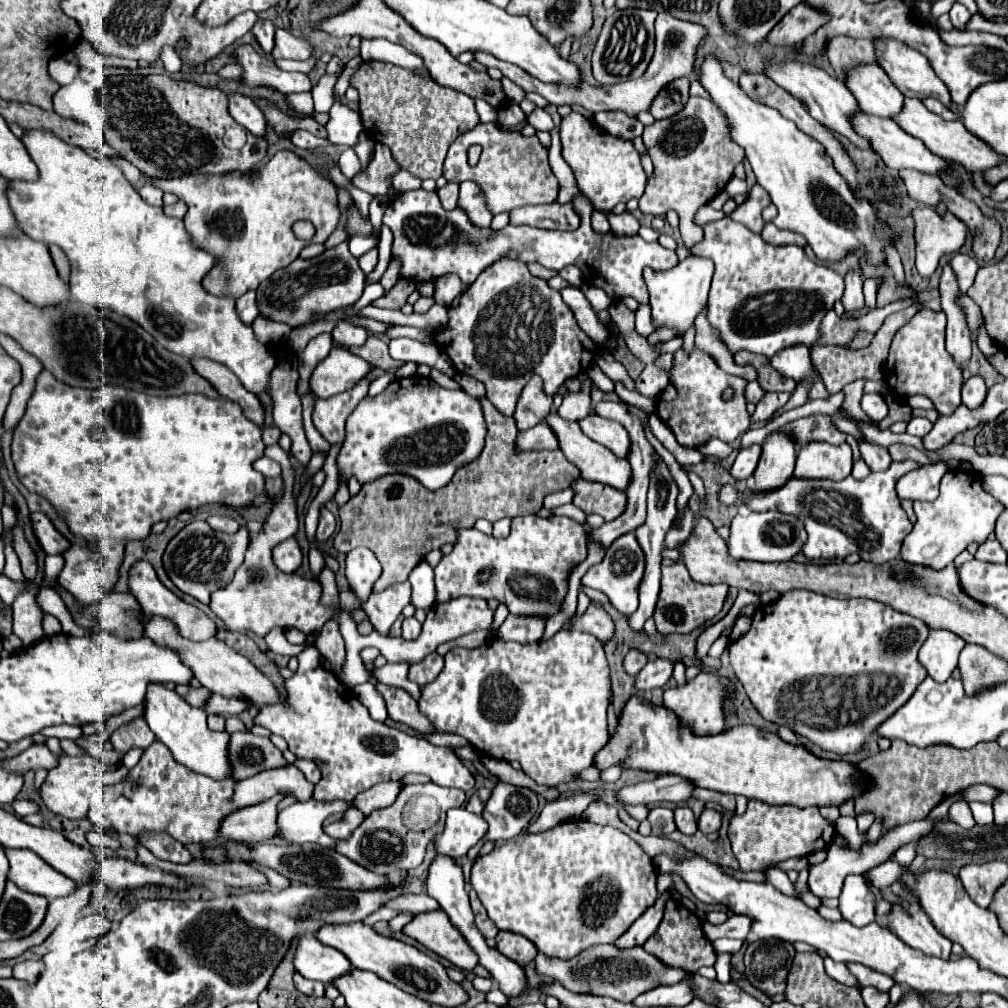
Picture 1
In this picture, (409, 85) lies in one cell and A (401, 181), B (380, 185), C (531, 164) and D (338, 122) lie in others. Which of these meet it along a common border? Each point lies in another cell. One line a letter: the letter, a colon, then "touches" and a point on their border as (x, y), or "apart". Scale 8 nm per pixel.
A: touches (411, 173)
B: touches (390, 152)
C: touches (453, 141)
D: touches (360, 120)

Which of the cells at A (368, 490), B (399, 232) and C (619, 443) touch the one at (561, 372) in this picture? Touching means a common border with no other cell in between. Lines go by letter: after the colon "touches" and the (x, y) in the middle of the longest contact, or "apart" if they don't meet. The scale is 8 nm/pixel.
A: touches (497, 408)
B: touches (496, 262)
C: apart

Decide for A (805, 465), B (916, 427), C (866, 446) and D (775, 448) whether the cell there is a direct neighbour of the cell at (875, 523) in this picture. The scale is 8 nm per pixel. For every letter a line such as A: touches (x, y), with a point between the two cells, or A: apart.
A: touches (822, 478)
B: apart
C: touches (883, 470)
D: touches (771, 487)

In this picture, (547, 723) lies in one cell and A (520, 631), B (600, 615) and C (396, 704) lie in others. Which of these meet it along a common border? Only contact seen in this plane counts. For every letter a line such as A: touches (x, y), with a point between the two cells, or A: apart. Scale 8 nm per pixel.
A: touches (515, 641)
B: touches (584, 632)
C: touches (424, 717)

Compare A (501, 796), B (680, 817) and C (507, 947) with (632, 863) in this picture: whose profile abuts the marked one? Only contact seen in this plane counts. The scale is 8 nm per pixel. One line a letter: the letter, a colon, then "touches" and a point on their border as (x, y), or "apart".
A: touches (509, 839)
B: apart
C: touches (523, 936)

